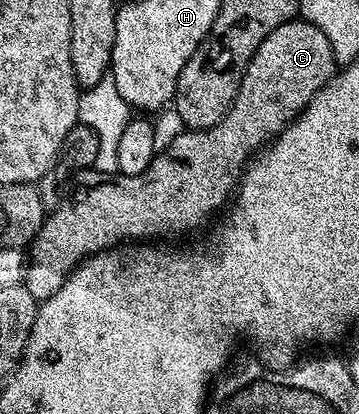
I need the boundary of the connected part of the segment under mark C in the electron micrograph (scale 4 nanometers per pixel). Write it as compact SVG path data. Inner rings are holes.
M296 19L281 23L277 31L269 31L261 47L257 47L253 59L247 64L227 116L208 129L181 132L166 150L156 152L149 167L141 171L141 175L119 175L112 179L98 171L88 172L87 185L81 186L72 197L70 194L44 216L43 225L29 246L27 274L23 277L22 284L29 295L33 295L36 303L49 300L57 295L57 291L61 291L78 265L96 253L114 250L118 241L131 241L134 237L163 237L166 233L191 233L194 229L201 228L214 209L222 210L232 200L252 154L274 141L279 132L303 112L313 95L317 95L317 91L328 85L336 72L333 47L329 47L329 39L325 39L325 34L317 31L313 23Z

